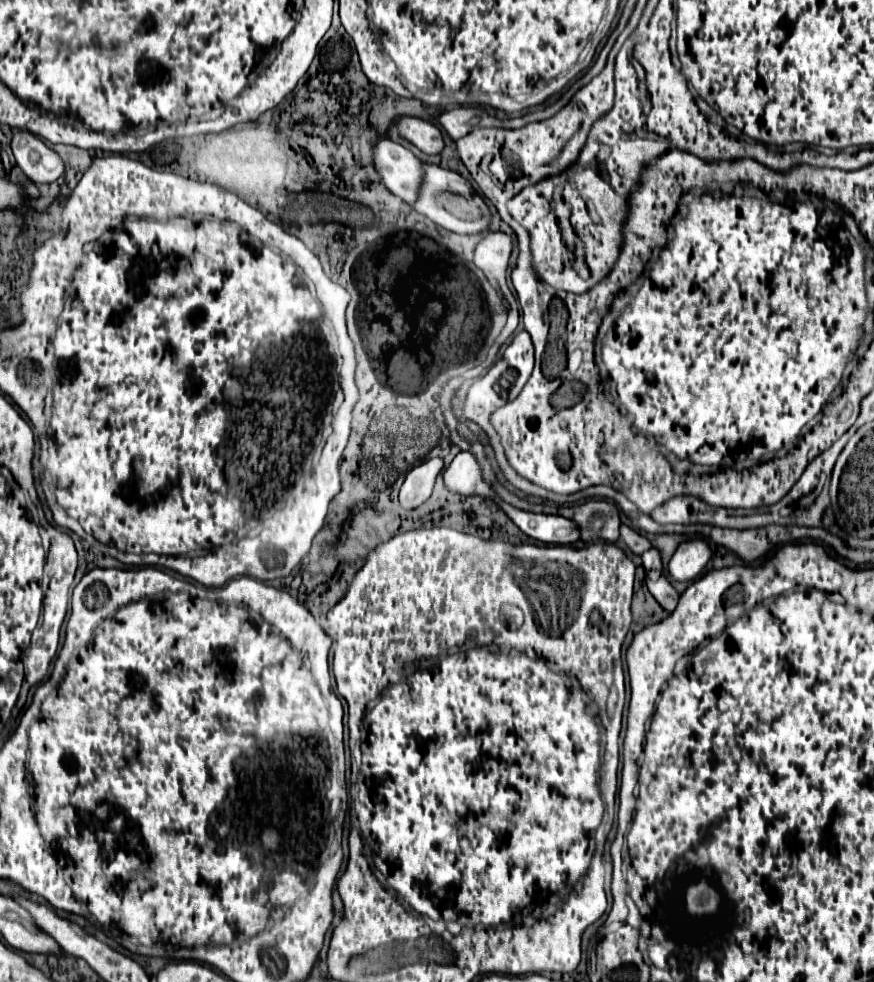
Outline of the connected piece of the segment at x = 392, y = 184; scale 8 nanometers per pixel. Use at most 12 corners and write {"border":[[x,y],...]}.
{"border":[[378,140],[374,168],[392,194],[416,202],[424,162]]}

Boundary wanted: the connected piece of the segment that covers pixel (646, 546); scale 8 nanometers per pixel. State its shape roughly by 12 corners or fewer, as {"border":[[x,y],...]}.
{"border":[[620,526],[622,540],[634,554],[644,554],[652,544],[634,528]]}

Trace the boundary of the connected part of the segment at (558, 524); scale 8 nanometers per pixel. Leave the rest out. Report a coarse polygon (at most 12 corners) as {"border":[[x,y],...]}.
{"border":[[502,502],[510,520],[530,538],[546,544],[574,544],[574,520],[534,514]]}

